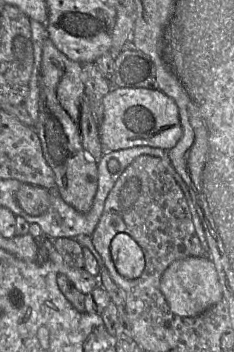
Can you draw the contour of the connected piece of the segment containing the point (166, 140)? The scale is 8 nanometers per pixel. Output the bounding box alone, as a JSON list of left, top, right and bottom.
[98,87,183,151]

